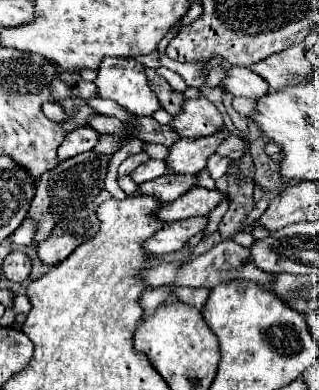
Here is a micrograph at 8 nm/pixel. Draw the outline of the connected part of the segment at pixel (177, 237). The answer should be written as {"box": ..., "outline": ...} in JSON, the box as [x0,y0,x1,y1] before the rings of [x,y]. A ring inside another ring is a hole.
{"box":[146,217,208,255],"outline":[[[194,217],[186,221],[164,223],[162,231],[158,231],[154,237],[150,237],[150,241],[146,241],[146,251],[154,255],[180,251],[194,235],[202,233],[206,225],[208,225],[208,217]]]}

